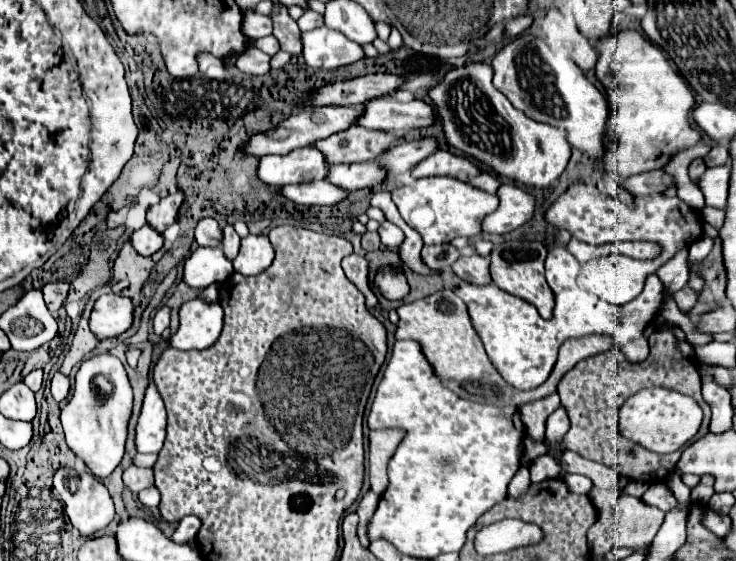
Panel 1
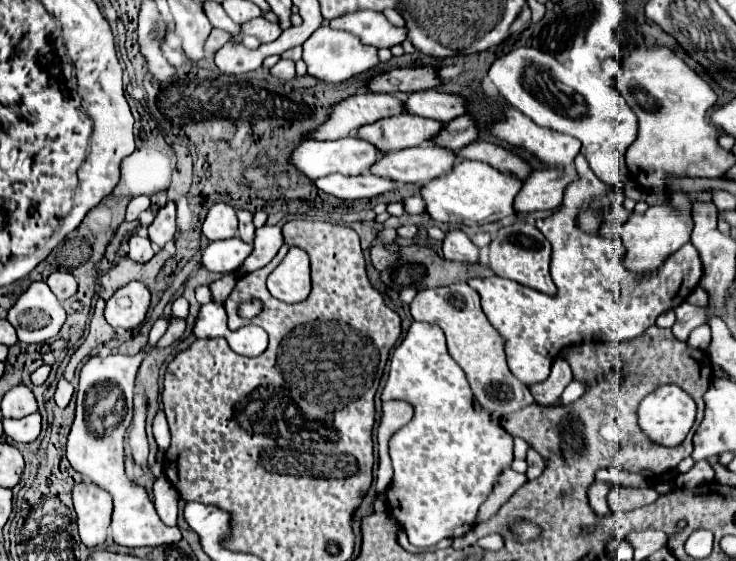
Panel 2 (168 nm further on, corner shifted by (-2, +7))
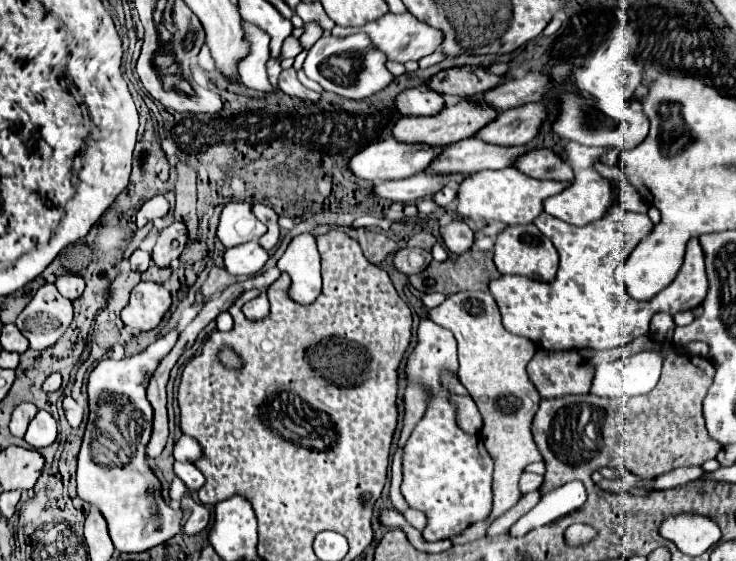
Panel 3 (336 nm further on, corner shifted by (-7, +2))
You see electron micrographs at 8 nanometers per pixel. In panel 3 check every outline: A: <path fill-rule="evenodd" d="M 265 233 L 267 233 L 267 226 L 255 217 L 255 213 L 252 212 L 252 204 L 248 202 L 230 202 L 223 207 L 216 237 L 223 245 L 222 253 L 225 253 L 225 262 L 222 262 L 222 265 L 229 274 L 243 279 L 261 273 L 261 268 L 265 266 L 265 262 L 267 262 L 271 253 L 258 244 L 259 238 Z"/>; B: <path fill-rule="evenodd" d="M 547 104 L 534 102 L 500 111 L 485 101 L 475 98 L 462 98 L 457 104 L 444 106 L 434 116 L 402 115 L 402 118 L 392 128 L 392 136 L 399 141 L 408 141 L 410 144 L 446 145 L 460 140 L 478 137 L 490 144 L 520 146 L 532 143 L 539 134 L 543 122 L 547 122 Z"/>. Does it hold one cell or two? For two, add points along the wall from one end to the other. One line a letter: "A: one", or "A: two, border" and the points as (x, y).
A: two, border (257, 241), (246, 241), (223, 250)
B: two, border (500, 111), (498, 116), (491, 120), (475, 136)

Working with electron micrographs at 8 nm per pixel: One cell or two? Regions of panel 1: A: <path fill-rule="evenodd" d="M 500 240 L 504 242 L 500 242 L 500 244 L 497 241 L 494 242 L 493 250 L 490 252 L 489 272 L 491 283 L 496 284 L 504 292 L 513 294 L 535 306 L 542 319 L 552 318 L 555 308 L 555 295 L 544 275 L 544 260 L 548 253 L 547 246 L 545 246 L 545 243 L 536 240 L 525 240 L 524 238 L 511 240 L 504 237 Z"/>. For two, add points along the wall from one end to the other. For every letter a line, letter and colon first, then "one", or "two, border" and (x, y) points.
A: one

